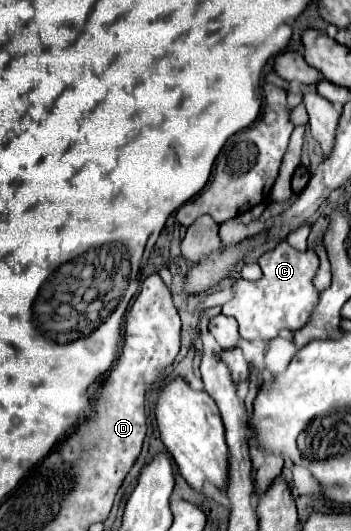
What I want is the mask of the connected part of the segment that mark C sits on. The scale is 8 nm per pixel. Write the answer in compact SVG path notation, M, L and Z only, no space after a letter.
M280 242L274 250L268 250L260 256L260 268L264 276L258 282L246 282L238 278L232 284L234 296L222 306L224 316L236 318L240 326L240 336L244 340L272 340L280 330L300 330L318 302L318 290L312 284L312 278L318 270L318 256L312 250L300 252L288 242Z

